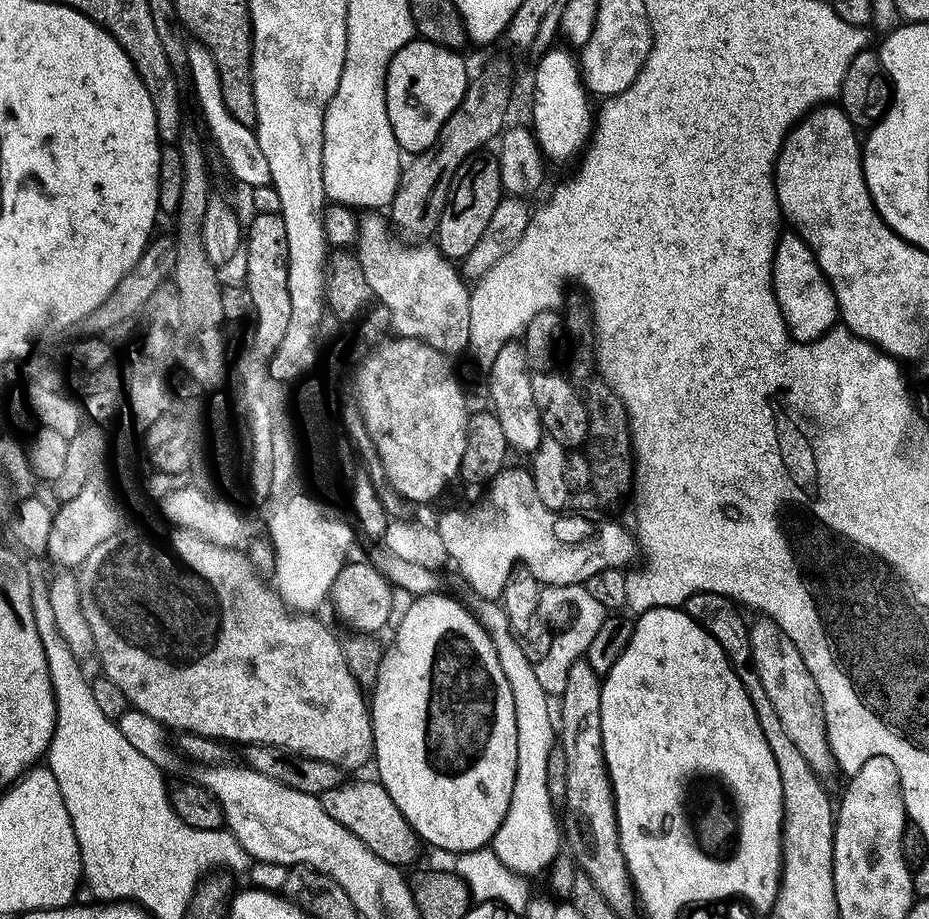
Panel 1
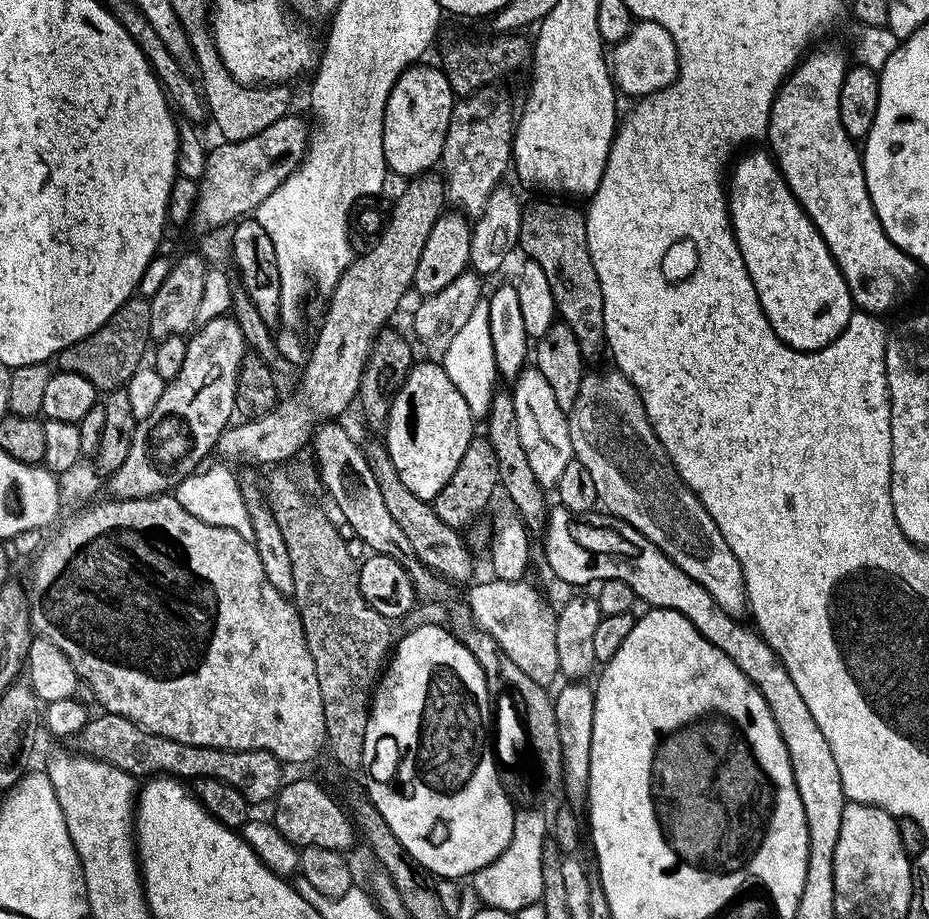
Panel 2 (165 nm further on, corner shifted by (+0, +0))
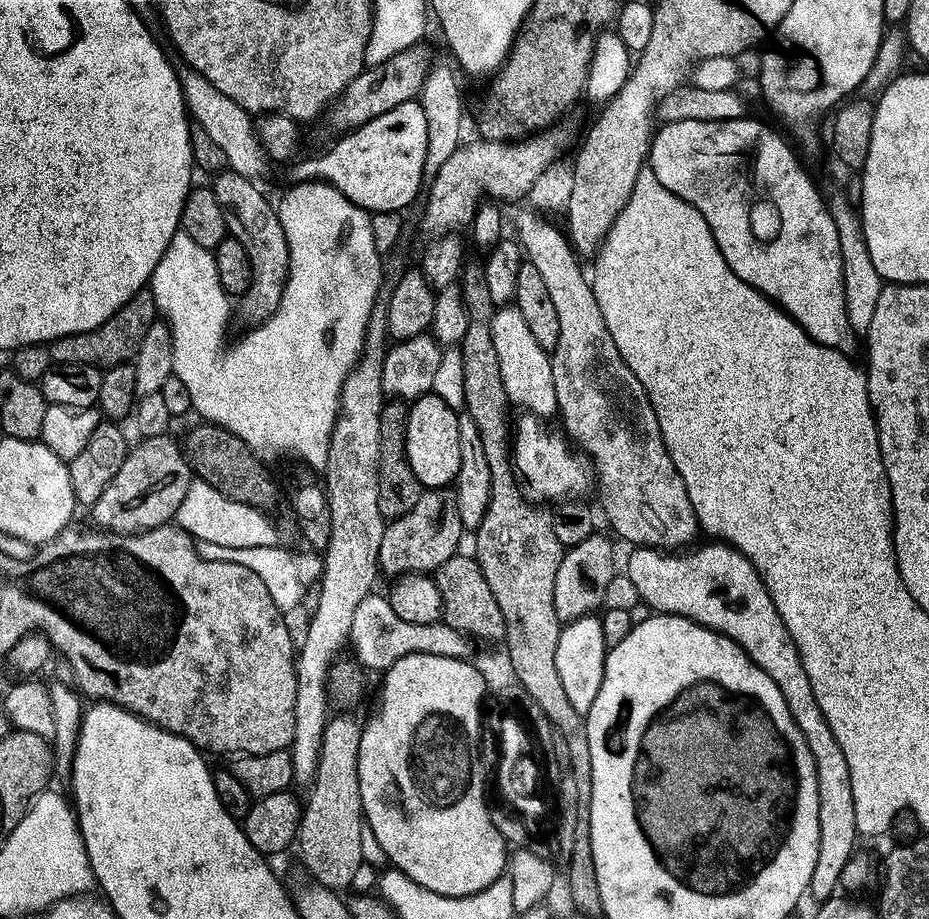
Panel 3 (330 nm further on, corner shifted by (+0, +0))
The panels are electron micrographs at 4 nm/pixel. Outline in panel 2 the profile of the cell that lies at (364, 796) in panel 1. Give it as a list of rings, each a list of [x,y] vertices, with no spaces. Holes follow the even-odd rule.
[[[292,780],[281,787],[274,797],[276,817],[274,823],[282,835],[297,849],[325,848],[347,853],[358,844],[357,828],[349,813],[316,780]]]

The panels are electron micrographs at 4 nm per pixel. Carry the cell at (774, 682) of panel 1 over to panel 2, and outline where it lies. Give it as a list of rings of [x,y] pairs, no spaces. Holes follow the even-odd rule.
[[[619,370],[612,372],[585,371],[582,386],[578,386],[578,398],[574,398],[572,411],[567,413],[566,419],[570,426],[570,446],[574,459],[586,466],[587,472],[594,481],[597,498],[603,511],[610,516],[616,516],[622,522],[634,526],[638,534],[650,538],[678,570],[682,570],[698,586],[702,586],[726,610],[726,614],[737,618],[743,617],[743,612],[749,607],[748,591],[744,585],[742,566],[738,558],[734,558],[734,550],[722,538],[722,530],[710,518],[706,506],[688,489],[686,482],[672,465],[672,459],[656,436],[654,426],[644,409],[642,398],[631,380],[627,380]]]

